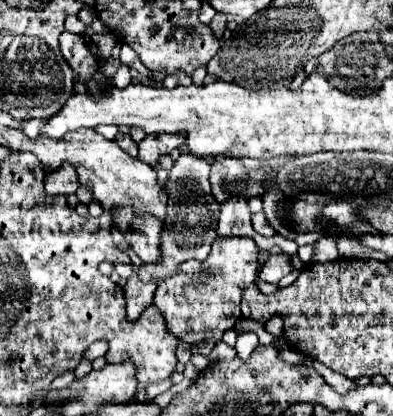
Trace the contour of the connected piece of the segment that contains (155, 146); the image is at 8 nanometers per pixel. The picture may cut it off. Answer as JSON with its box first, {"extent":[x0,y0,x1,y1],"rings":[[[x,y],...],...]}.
{"extent":[139,134,185,164],"rings":[[[147,134],[139,142],[139,158],[149,164],[155,164],[155,160],[161,154],[169,154],[173,148],[179,148],[183,144],[183,136],[185,134],[159,134],[159,136]]]}

